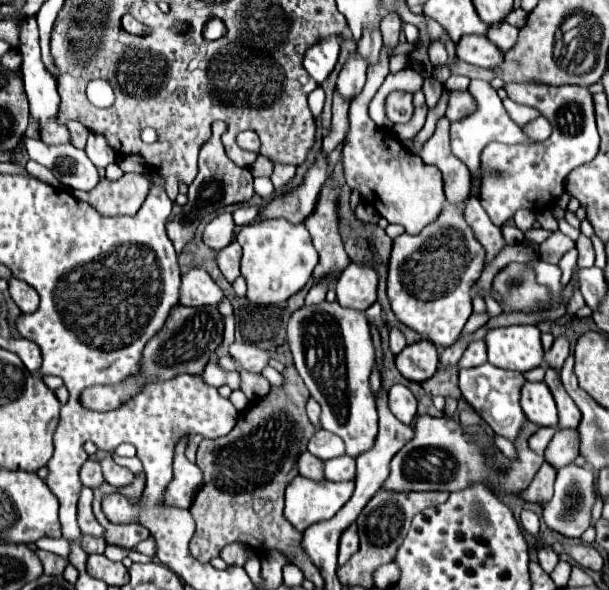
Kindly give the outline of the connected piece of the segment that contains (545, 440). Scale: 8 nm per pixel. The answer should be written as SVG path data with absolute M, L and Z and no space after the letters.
M541 427L537 433L529 437L529 445L549 445L553 433L555 433L555 427Z

